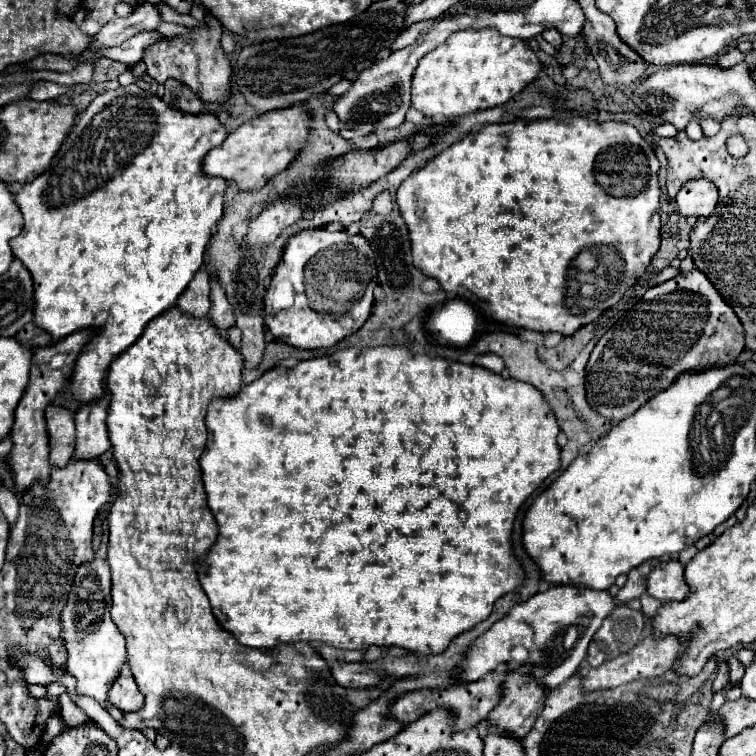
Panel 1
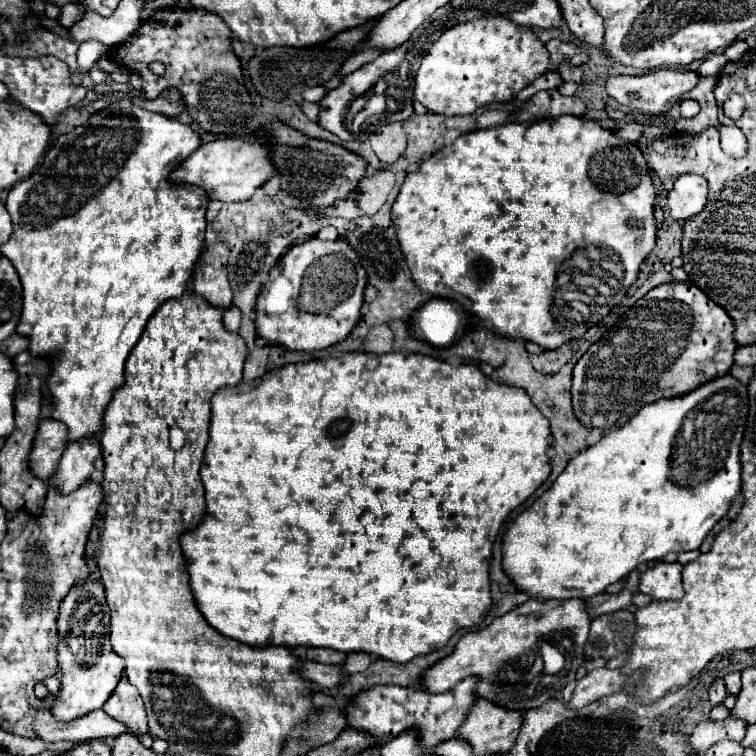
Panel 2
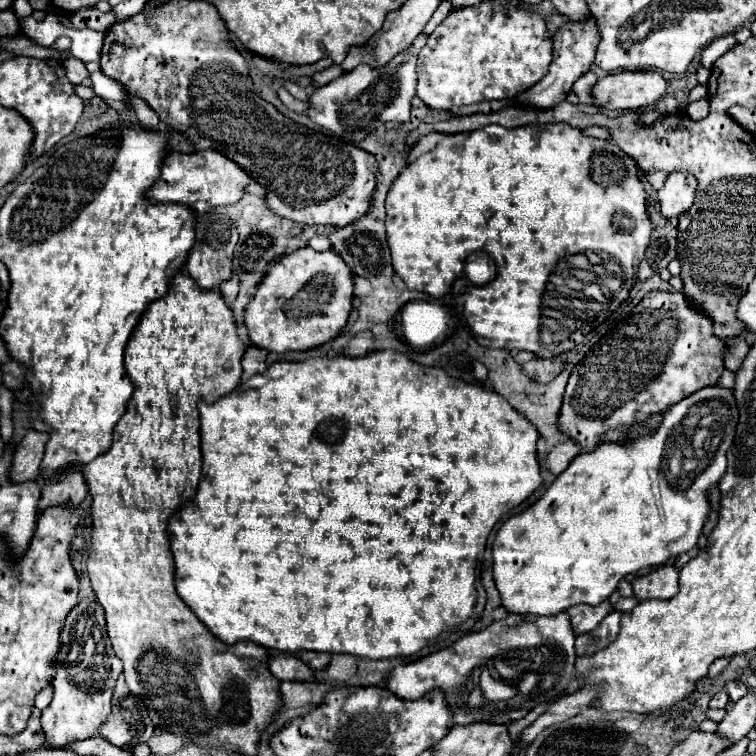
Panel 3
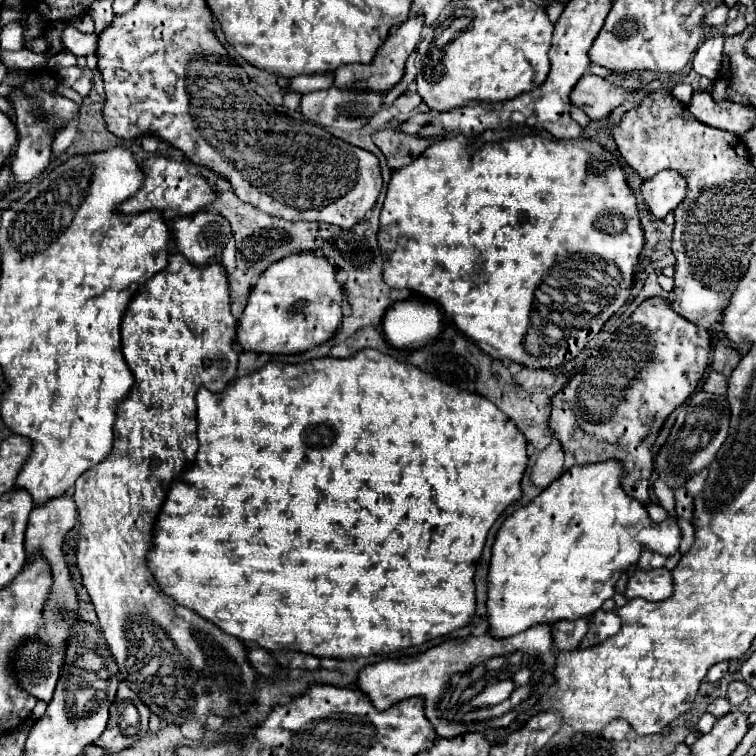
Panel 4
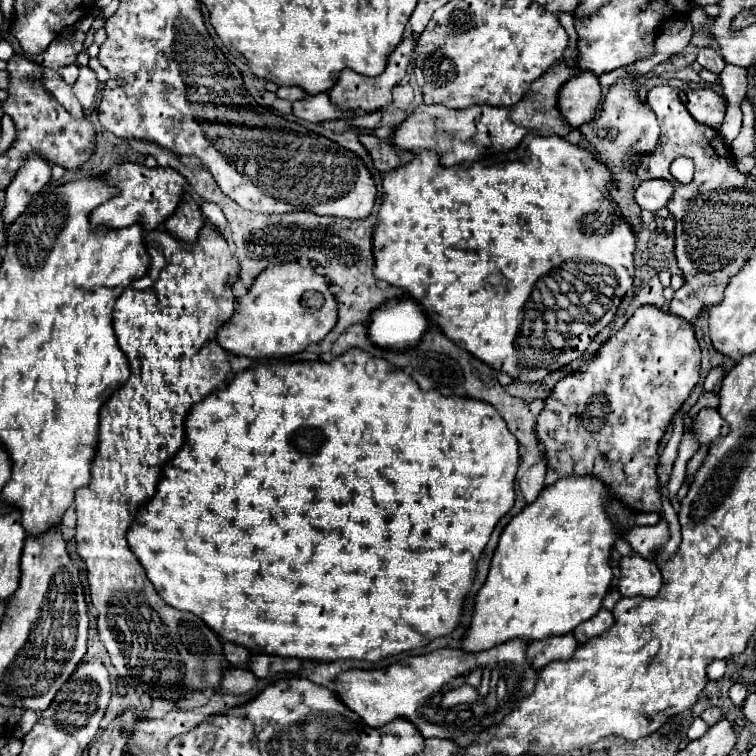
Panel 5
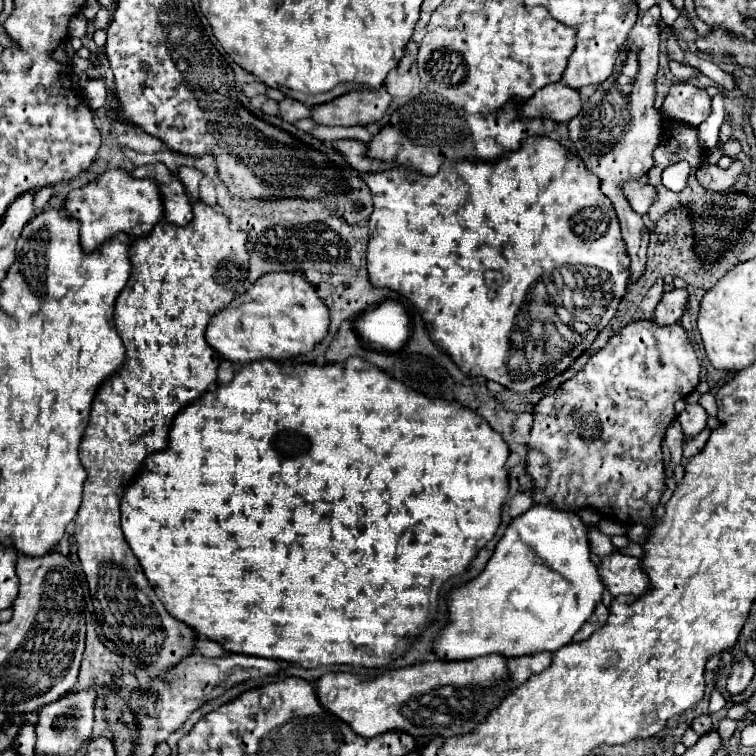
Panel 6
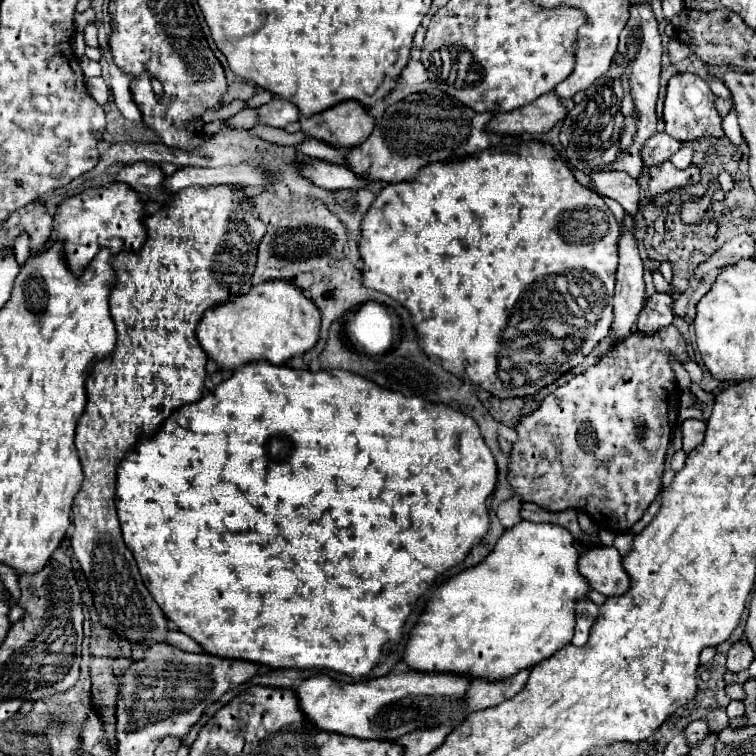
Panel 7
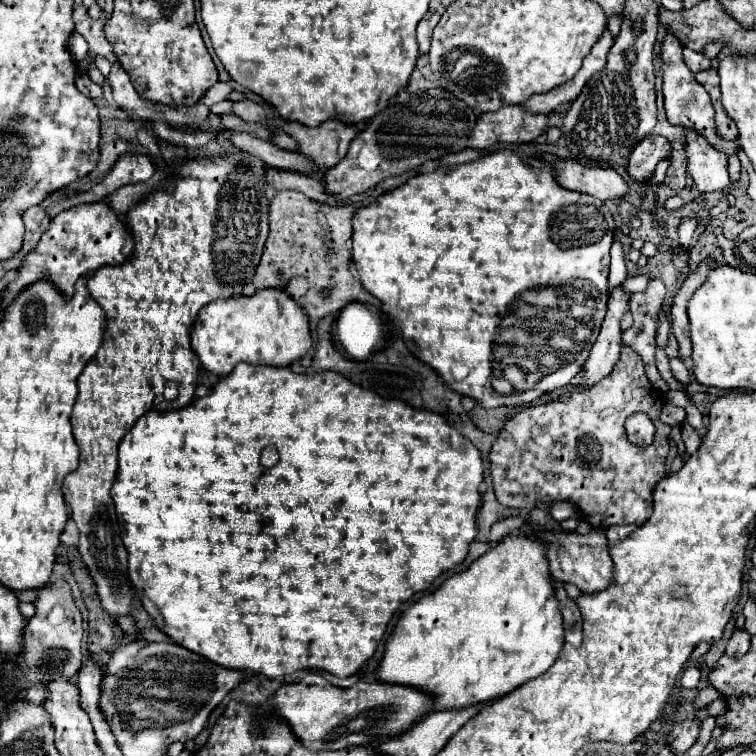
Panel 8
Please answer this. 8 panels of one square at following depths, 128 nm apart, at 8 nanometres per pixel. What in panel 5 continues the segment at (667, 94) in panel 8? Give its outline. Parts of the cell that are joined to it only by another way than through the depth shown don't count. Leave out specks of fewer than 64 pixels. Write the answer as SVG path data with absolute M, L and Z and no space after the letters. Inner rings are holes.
M690 88L682 90L680 94L682 104L692 114L694 120L706 124L710 128L720 128L726 114L726 100L718 96L712 88Z

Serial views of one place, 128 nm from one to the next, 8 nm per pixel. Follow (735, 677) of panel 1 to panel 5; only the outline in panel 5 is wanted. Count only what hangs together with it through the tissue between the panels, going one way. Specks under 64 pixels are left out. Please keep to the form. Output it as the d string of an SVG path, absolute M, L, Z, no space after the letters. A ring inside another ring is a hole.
M736 682L736 684L730 688L730 700L732 700L736 706L740 706L740 704L744 702L746 696L748 696L748 688L746 688L746 684Z

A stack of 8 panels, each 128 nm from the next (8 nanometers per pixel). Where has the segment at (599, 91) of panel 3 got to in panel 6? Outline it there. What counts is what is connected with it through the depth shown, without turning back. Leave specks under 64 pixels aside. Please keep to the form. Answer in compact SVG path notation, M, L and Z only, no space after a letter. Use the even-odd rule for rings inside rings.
M562 82L550 84L536 92L520 106L520 118L546 118L552 122L568 122L580 112L580 92Z

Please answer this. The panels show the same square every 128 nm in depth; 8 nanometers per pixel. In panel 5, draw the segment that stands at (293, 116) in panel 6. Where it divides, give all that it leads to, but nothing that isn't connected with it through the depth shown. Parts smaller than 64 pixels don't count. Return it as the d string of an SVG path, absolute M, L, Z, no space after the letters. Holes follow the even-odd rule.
M328 94L304 96L302 100L292 102L292 114L296 118L302 118L302 120L312 122L312 124L320 124L324 120L356 116L356 112L336 112L336 108L332 108L332 102L330 102Z

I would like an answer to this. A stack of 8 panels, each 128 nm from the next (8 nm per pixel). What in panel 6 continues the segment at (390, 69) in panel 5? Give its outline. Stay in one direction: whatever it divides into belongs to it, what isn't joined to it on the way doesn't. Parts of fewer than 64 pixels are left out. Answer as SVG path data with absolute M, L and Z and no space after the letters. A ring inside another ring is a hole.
M380 88L378 92L352 90L352 92L328 102L328 104L320 104L320 106L312 108L310 118L316 124L324 124L324 126L370 126L370 124L382 120L388 104L390 104L390 94L384 88Z

